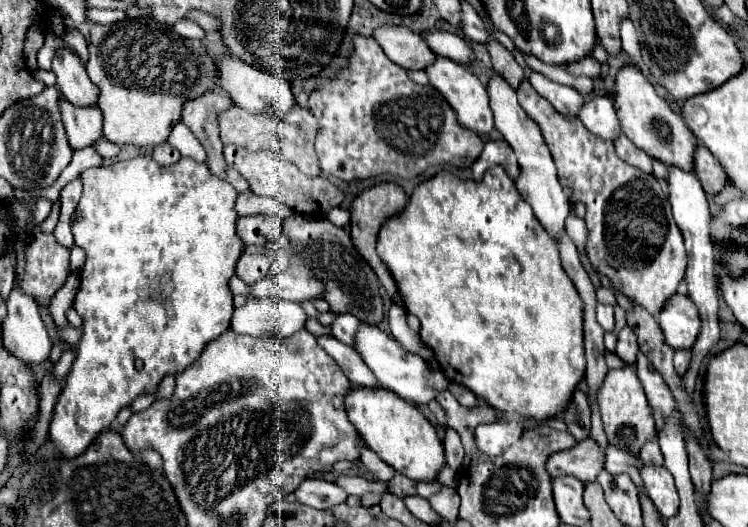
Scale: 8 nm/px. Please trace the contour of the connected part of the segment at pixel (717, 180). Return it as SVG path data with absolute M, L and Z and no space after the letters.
M700 146L696 150L694 174L698 176L706 194L720 194L726 188L726 184L730 182L730 178L726 176L726 170L722 168L720 160L714 154L710 154L704 146Z

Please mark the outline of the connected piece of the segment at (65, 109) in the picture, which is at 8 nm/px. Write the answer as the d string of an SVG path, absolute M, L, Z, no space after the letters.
M62 98L60 110L72 148L88 148L102 138L102 112L98 108L76 108Z

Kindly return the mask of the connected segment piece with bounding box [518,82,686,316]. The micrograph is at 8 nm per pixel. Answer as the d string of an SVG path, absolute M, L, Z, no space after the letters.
M522 82L518 88L518 102L540 126L558 168L558 180L566 188L570 202L584 202L586 206L586 254L594 270L606 276L632 302L656 316L664 302L676 294L686 270L682 232L670 216L670 202L660 182L620 160L612 142L590 134L580 120L560 116L546 98L534 92L530 82Z

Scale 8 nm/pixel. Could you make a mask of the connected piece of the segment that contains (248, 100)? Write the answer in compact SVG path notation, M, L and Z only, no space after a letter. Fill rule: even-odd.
M230 56L230 58L216 58L218 72L220 72L220 86L230 94L236 106L244 108L246 112L262 112L262 114L272 114L272 116L282 116L282 112L290 112L294 108L296 100L292 96L290 84L274 74L260 72L242 60Z

